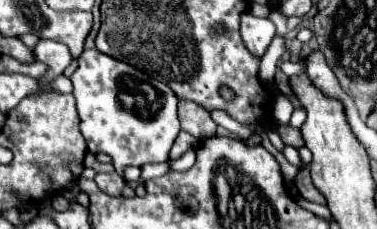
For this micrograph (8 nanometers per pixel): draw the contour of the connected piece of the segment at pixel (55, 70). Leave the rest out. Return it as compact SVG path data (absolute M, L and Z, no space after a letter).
M41 39L33 47L33 51L35 51L35 61L41 61L47 65L47 73L45 73L47 81L59 77L67 69L67 65L71 63L71 53L63 43Z

